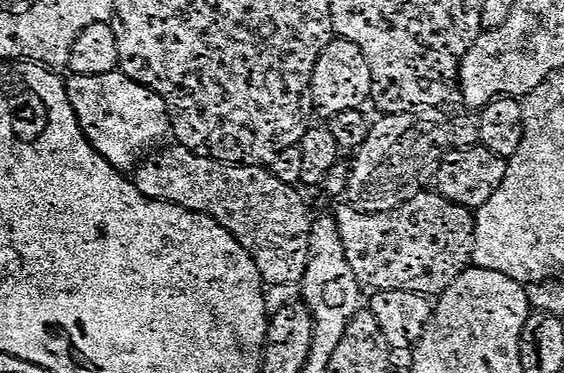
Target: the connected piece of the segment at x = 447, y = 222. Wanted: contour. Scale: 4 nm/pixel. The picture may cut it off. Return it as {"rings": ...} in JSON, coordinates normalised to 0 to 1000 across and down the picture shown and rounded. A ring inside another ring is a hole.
{"rings":[[[771,512],[743,517],[727,531],[718,550],[709,550],[704,560],[693,560],[683,571],[649,571],[626,555],[622,547],[617,550],[606,552],[599,566],[594,563],[592,579],[596,584],[596,601],[603,609],[603,638],[610,646],[613,694],[621,705],[628,737],[637,748],[640,767],[652,772],[654,764],[660,780],[716,775],[723,786],[778,791],[791,780],[791,769],[798,769],[798,759],[805,759],[805,748],[812,748],[812,737],[819,737],[823,724],[837,710],[837,665],[840,662],[840,641],[844,638],[844,587],[839,563],[819,555],[812,544],[805,544],[780,517]]]}

